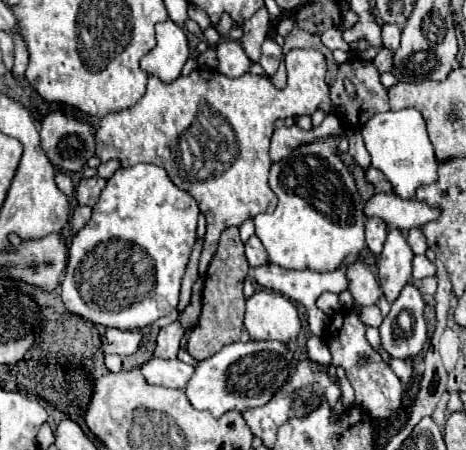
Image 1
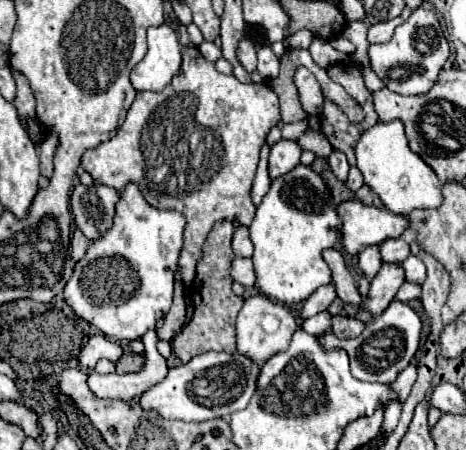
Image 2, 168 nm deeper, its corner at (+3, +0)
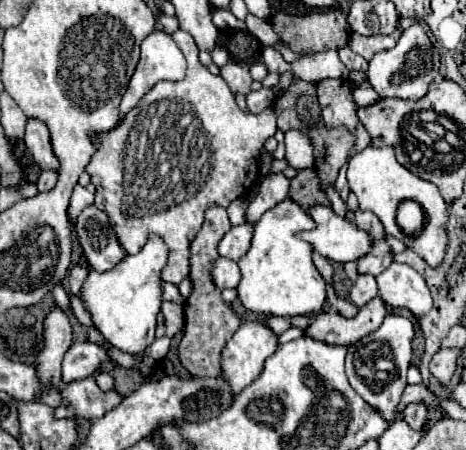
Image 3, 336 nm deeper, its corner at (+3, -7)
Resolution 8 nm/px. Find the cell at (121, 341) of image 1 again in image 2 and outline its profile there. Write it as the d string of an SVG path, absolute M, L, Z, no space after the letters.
M94 334L94 336L90 336L90 338L86 340L86 344L80 348L78 360L80 360L80 366L92 370L92 368L98 364L98 360L106 358L106 360L110 360L110 362L118 362L118 358L120 358L122 354L124 354L124 350L122 350L122 346L120 346L118 342L110 342L106 336Z

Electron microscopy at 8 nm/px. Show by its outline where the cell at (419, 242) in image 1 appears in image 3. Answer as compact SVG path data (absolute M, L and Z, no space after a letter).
M368 253L366 257L362 257L358 261L358 273L372 273L372 275L380 275L382 269L390 267L392 263L392 253L384 255L384 257L376 257L372 253Z

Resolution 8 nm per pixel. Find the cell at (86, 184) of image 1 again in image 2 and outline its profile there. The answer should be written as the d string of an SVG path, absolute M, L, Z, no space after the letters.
M102 184L74 186L70 196L70 208L74 214L74 224L88 240L102 238L114 222L114 212L118 204L118 192Z

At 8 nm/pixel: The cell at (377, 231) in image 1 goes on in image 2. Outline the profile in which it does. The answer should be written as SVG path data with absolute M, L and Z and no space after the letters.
M370 246L370 248L362 250L358 254L358 258L360 258L360 270L364 272L364 276L368 280L372 280L378 274L380 266L382 266L382 258L378 256L378 246Z

